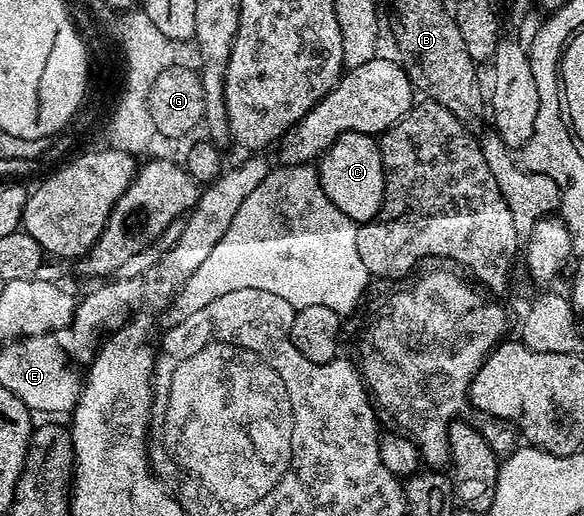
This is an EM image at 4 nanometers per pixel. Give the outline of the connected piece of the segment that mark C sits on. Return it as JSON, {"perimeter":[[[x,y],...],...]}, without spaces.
{"perimeter":[[[347,132],[335,140],[325,154],[317,159],[316,167],[319,183],[328,199],[356,222],[371,222],[382,207],[384,192],[384,172],[382,171],[382,151],[379,143],[371,135]]]}

